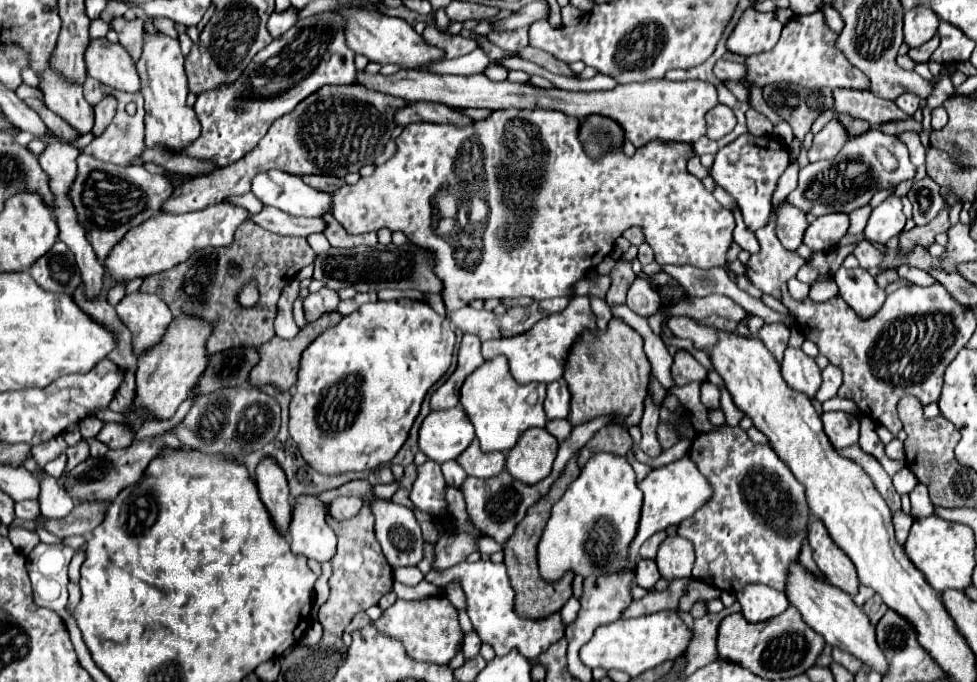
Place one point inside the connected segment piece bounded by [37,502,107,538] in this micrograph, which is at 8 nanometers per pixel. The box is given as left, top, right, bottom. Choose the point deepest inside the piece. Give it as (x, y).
(85, 516)

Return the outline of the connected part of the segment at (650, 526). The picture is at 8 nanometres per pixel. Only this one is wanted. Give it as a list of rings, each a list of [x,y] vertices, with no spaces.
[[[685,456],[681,460],[675,460],[667,466],[651,470],[651,474],[643,482],[639,482],[639,488],[641,488],[645,498],[643,498],[639,530],[637,530],[637,536],[631,544],[631,554],[629,554],[631,562],[637,562],[639,548],[647,538],[651,538],[659,530],[665,530],[669,526],[677,526],[679,522],[691,518],[691,514],[695,514],[695,510],[705,506],[705,502],[711,500],[711,494],[713,494],[711,484],[699,472],[699,468],[695,466],[695,462],[689,456]]]

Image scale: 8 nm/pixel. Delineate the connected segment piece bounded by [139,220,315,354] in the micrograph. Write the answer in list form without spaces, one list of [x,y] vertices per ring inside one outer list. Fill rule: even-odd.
[[[243,222],[239,226],[239,230],[235,232],[235,238],[229,246],[225,248],[215,248],[215,250],[199,250],[195,252],[187,262],[163,272],[163,274],[155,274],[155,276],[147,276],[139,288],[139,292],[149,292],[149,294],[157,294],[159,298],[163,298],[163,302],[167,302],[167,306],[173,312],[173,318],[177,318],[179,314],[191,314],[203,320],[209,320],[213,324],[213,332],[207,338],[207,352],[221,352],[227,348],[235,348],[235,346],[245,346],[245,344],[253,344],[253,346],[261,346],[265,342],[269,342],[275,336],[273,330],[273,320],[277,314],[277,300],[281,296],[281,290],[295,280],[295,274],[303,268],[309,266],[315,260],[315,252],[311,250],[311,246],[307,244],[305,238],[291,238],[291,236],[279,236],[273,232],[263,230],[261,226],[257,226],[255,222]],[[231,268],[239,268],[241,274],[239,276],[231,276],[229,270]],[[249,280],[257,280],[259,282],[259,304],[255,308],[241,308],[237,304],[237,290],[249,282]]]

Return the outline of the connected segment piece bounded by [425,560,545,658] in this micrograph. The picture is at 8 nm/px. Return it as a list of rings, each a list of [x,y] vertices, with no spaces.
[[[491,560],[483,562],[461,562],[449,570],[443,572],[435,572],[431,570],[425,580],[433,582],[437,586],[445,586],[449,584],[453,578],[459,578],[463,584],[463,592],[467,598],[467,612],[471,618],[471,624],[475,628],[475,632],[481,636],[483,642],[489,642],[495,650],[497,656],[505,656],[511,650],[519,650],[523,656],[533,658],[539,656],[545,650],[545,620],[525,620],[519,618],[513,610],[513,590],[509,584],[509,576],[507,576],[507,568],[505,564],[493,564]]]

